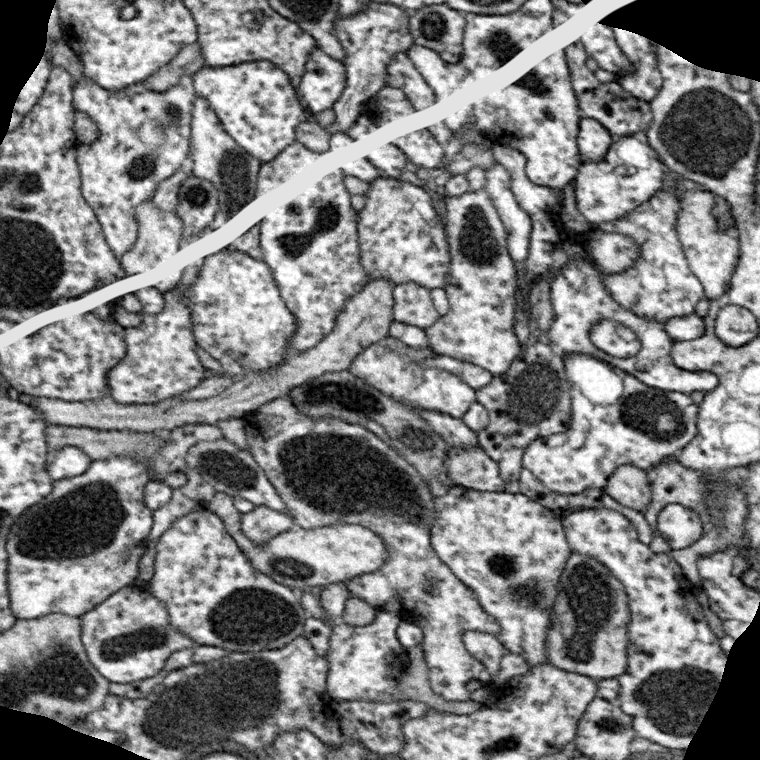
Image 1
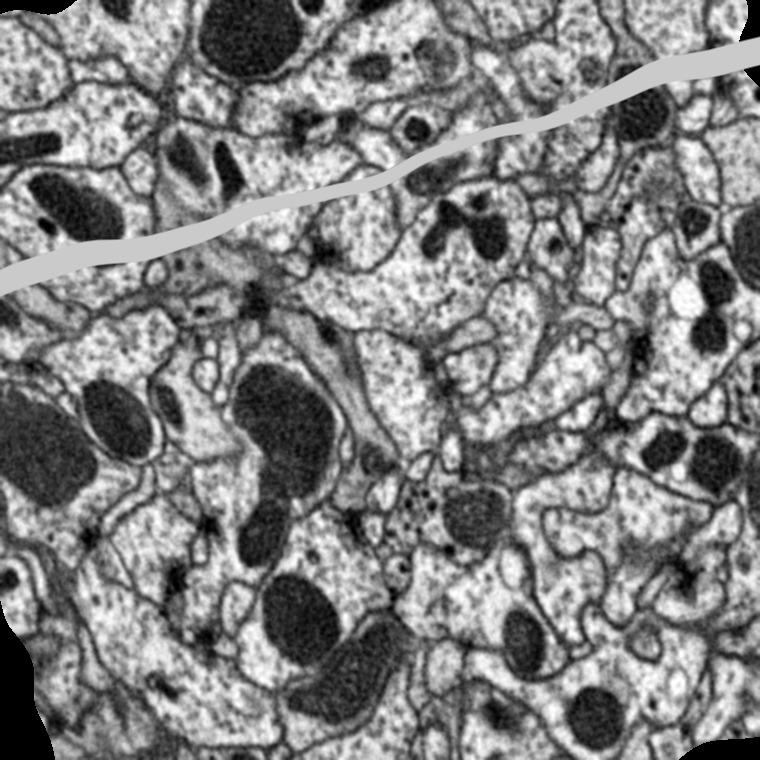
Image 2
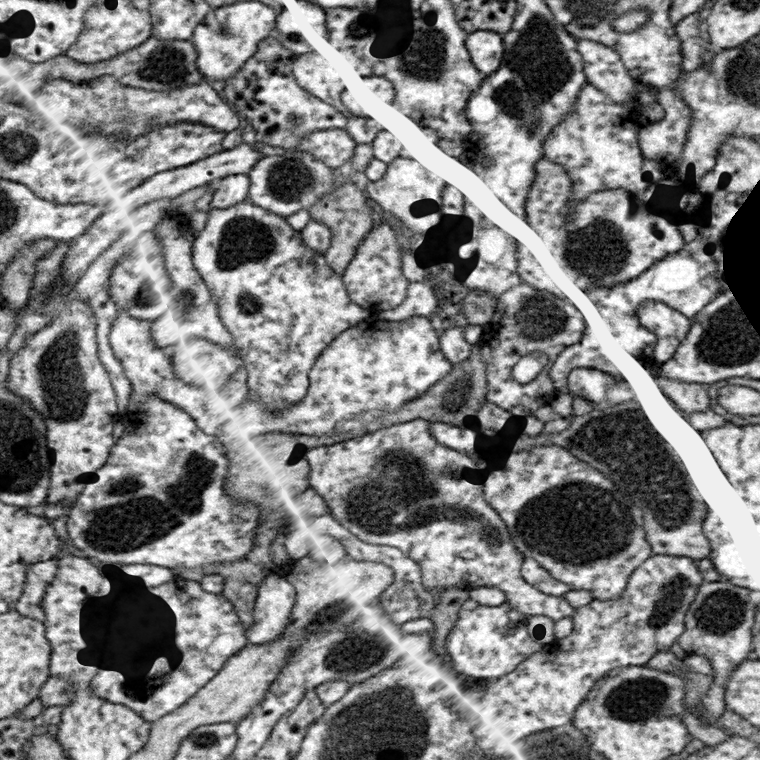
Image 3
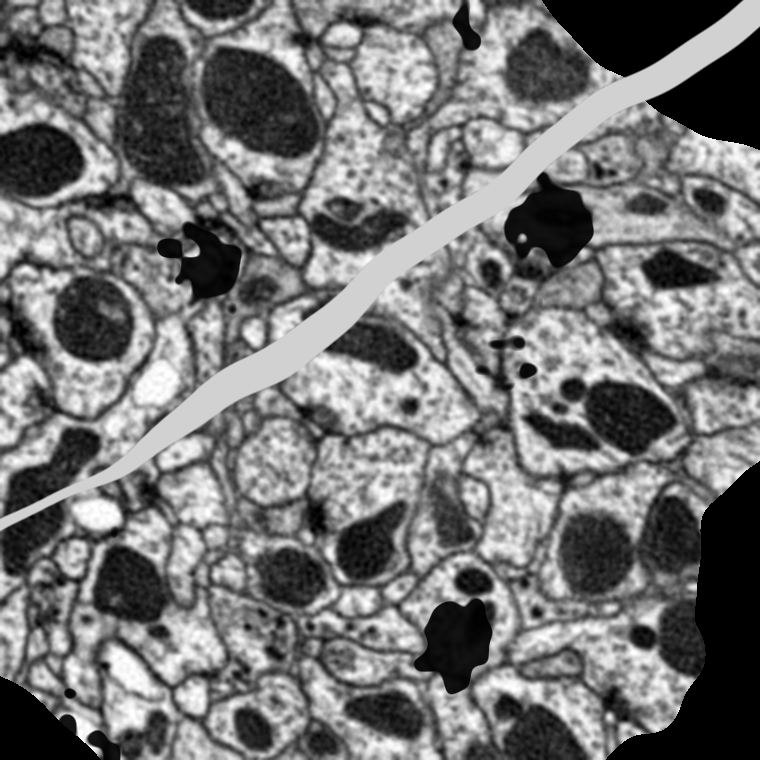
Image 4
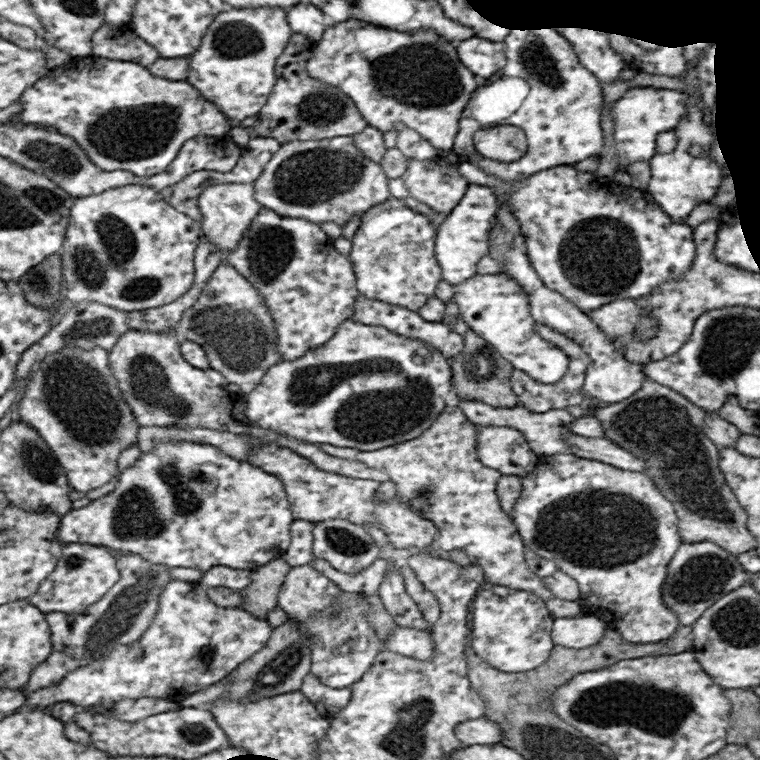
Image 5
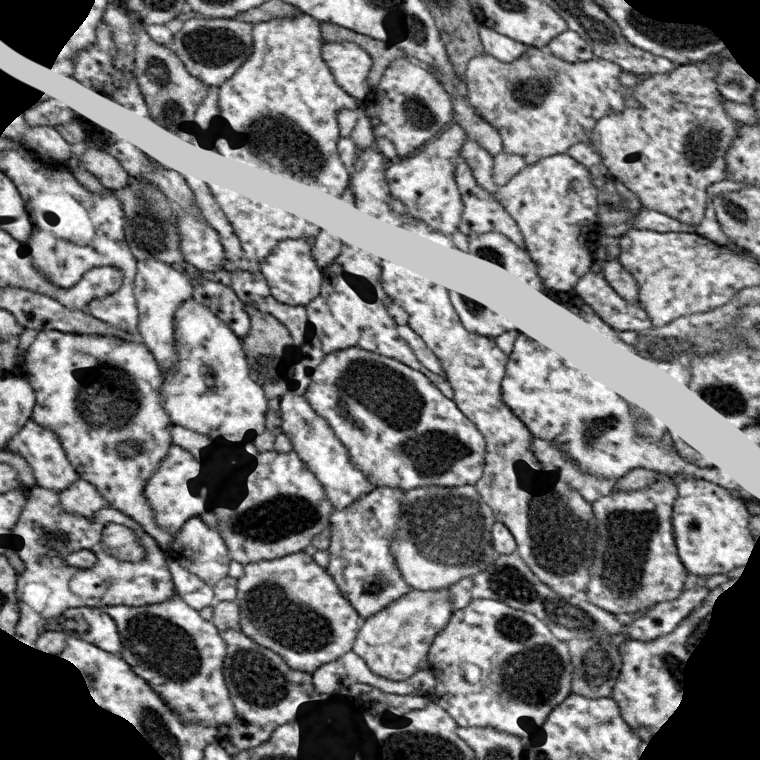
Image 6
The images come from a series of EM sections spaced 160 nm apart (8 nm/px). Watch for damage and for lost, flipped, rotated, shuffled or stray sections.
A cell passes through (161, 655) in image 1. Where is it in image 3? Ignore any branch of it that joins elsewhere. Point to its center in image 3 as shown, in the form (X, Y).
(208, 746)

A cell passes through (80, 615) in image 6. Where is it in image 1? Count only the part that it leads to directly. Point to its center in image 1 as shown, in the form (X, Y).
(593, 139)

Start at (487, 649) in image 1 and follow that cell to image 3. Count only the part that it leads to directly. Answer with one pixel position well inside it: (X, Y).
(536, 576)

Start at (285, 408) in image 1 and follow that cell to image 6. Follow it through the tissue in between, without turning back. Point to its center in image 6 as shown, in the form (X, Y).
(350, 311)

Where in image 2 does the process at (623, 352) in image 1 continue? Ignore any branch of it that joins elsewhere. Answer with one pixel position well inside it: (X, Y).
(641, 515)

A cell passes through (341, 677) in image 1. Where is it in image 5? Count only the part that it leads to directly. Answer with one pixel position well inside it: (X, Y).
(511, 633)

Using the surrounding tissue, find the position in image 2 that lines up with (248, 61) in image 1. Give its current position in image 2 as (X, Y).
(552, 88)

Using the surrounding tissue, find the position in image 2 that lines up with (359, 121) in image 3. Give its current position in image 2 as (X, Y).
(631, 310)

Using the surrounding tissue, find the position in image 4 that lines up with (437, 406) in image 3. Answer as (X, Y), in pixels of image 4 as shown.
(298, 287)

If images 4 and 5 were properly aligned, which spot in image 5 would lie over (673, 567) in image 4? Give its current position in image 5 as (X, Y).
(5, 422)

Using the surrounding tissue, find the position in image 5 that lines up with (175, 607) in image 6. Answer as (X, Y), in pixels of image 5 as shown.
(430, 120)

